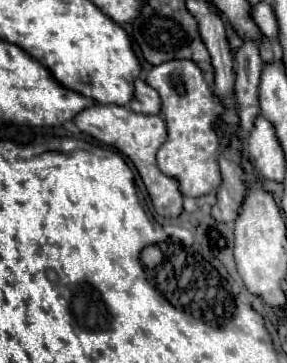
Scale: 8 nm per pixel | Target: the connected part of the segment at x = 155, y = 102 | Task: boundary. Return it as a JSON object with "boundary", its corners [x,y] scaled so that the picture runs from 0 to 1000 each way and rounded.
{"boundary":[[[470,218],[470,262],[449,278],[449,300],[477,306],[477,311],[554,311],[561,306],[561,273],[547,262],[540,245],[526,245],[505,223]]]}

